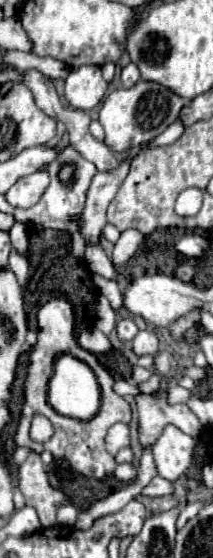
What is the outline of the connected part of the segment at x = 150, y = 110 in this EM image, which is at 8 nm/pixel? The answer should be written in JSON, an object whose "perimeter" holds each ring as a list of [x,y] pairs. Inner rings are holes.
{"perimeter":[[[140,79],[130,89],[116,89],[106,97],[106,101],[102,103],[102,109],[100,109],[98,121],[102,123],[102,127],[106,131],[104,143],[116,153],[136,151],[136,149],[144,147],[146,143],[156,139],[162,131],[166,131],[166,127],[170,123],[176,121],[184,103],[186,101],[182,97],[178,97],[170,89],[166,89],[158,83],[152,83],[152,81]]]}

